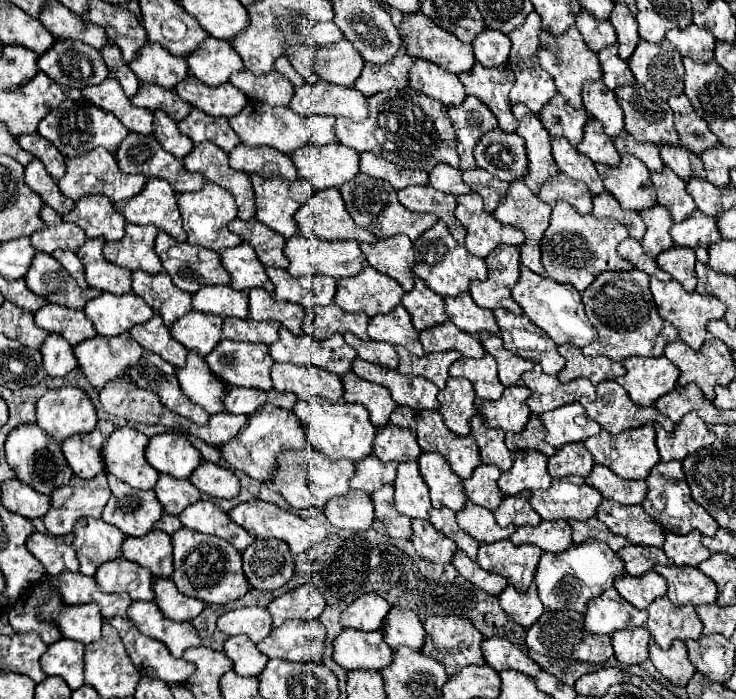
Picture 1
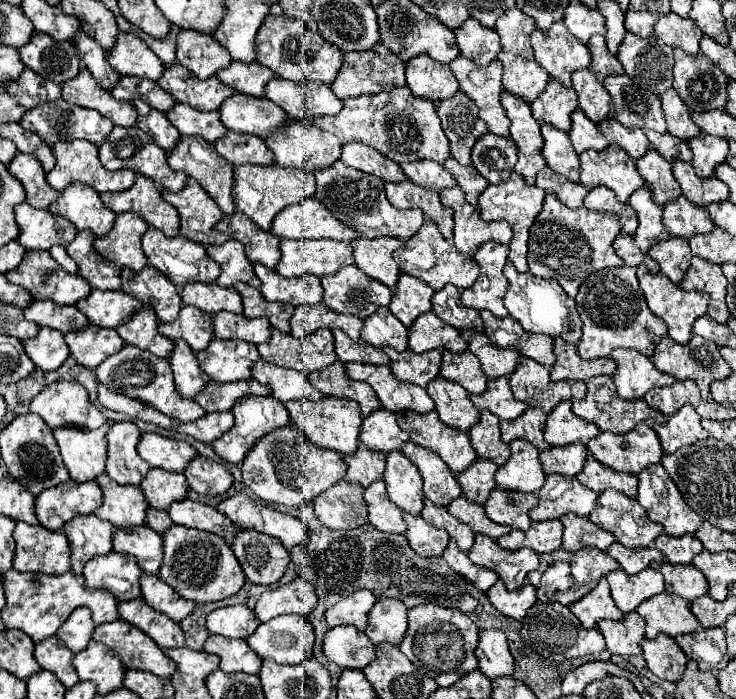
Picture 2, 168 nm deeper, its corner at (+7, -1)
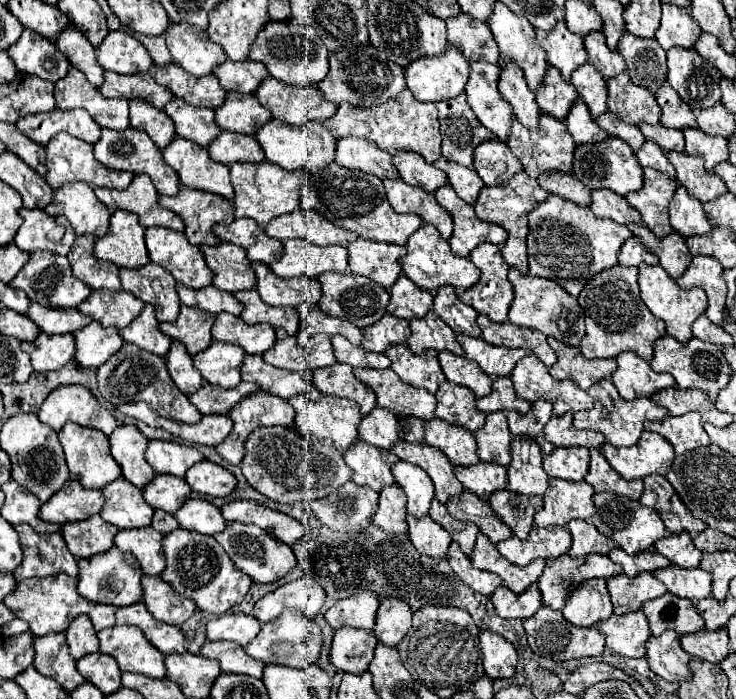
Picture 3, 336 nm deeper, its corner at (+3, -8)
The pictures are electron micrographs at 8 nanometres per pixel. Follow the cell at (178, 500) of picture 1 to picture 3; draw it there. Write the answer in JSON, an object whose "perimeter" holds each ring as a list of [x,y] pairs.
{"perimeter":[[[156,475],[144,489],[144,501],[154,509],[162,509],[166,513],[178,511],[184,501],[190,499],[190,485],[182,477],[174,475]]]}

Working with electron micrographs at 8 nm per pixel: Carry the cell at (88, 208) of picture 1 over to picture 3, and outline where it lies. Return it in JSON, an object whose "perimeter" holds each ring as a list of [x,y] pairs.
{"perimeter":[[[82,181],[66,183],[54,191],[54,201],[44,209],[48,215],[64,215],[76,235],[102,237],[110,229],[110,211],[98,201],[92,187]]]}

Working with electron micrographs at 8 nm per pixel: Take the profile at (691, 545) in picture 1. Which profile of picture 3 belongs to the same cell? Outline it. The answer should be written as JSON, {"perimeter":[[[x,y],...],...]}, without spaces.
{"perimeter":[[[680,533],[680,535],[668,535],[664,539],[660,539],[656,545],[656,551],[660,555],[664,555],[670,563],[684,567],[684,569],[694,569],[700,565],[702,553],[694,547],[692,537],[688,533]]]}

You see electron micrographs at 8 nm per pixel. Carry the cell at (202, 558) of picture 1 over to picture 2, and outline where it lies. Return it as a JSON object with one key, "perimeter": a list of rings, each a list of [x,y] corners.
{"perimeter":[[[172,524],[166,534],[162,534],[162,540],[164,562],[158,576],[166,584],[170,584],[182,598],[194,600],[196,604],[206,604],[234,596],[244,586],[246,576],[236,556],[230,552],[230,546],[222,542],[220,536]]]}

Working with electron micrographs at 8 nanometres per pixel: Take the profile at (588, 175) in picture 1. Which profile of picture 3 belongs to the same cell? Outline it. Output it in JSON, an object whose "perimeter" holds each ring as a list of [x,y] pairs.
{"perimeter":[[[540,115],[540,129],[526,129],[516,117],[510,129],[510,137],[508,137],[508,147],[512,149],[512,153],[522,161],[524,171],[536,179],[538,175],[544,175],[546,171],[562,171],[572,175],[572,161],[574,161],[574,149],[576,143],[570,137],[568,129],[564,123],[560,123],[558,119],[550,117],[550,115]]]}

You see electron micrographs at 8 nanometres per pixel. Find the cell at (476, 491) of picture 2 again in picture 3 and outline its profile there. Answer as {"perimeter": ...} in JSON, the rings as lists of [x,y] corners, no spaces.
{"perimeter":[[[478,461],[470,467],[454,467],[454,473],[464,489],[474,491],[482,499],[488,499],[494,491],[506,487],[506,469],[496,463]]]}

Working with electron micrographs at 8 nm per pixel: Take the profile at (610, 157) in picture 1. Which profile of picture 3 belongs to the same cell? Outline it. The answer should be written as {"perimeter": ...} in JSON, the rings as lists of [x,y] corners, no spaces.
{"perimeter":[[[580,99],[572,105],[572,109],[566,117],[566,127],[568,127],[568,133],[574,137],[576,145],[600,143],[600,141],[608,139],[608,133],[596,125],[586,103],[582,103]]]}

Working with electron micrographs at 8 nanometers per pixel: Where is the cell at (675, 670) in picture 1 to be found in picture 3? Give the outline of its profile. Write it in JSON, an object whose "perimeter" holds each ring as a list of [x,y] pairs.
{"perimeter":[[[672,629],[646,641],[646,659],[650,669],[666,681],[690,679],[690,655],[680,647],[680,639]]]}

